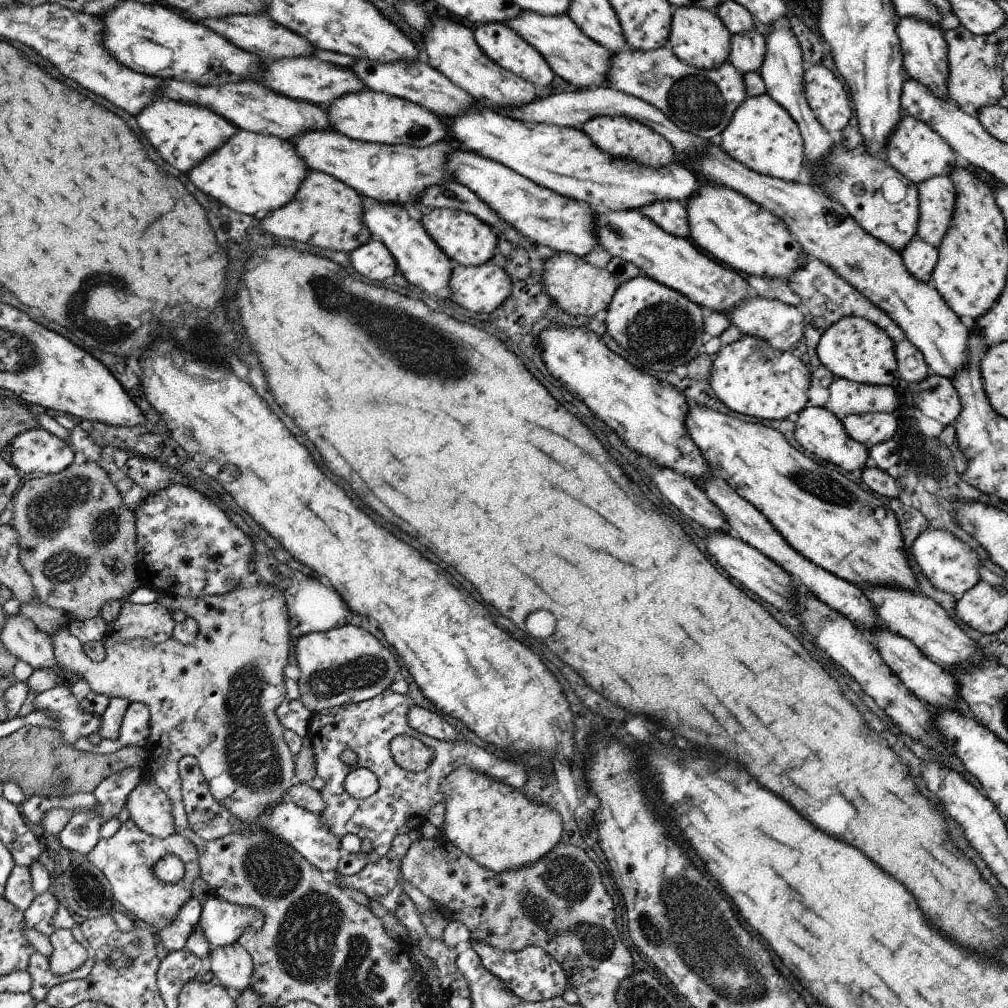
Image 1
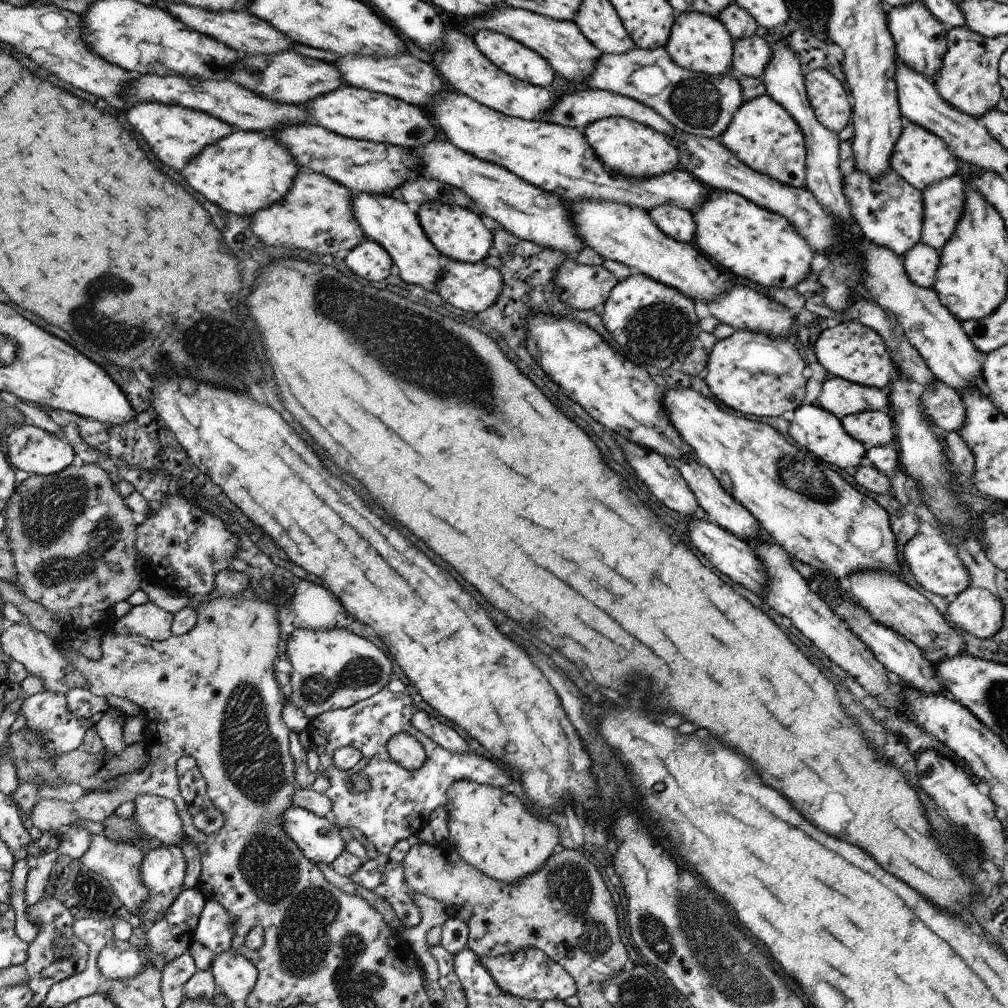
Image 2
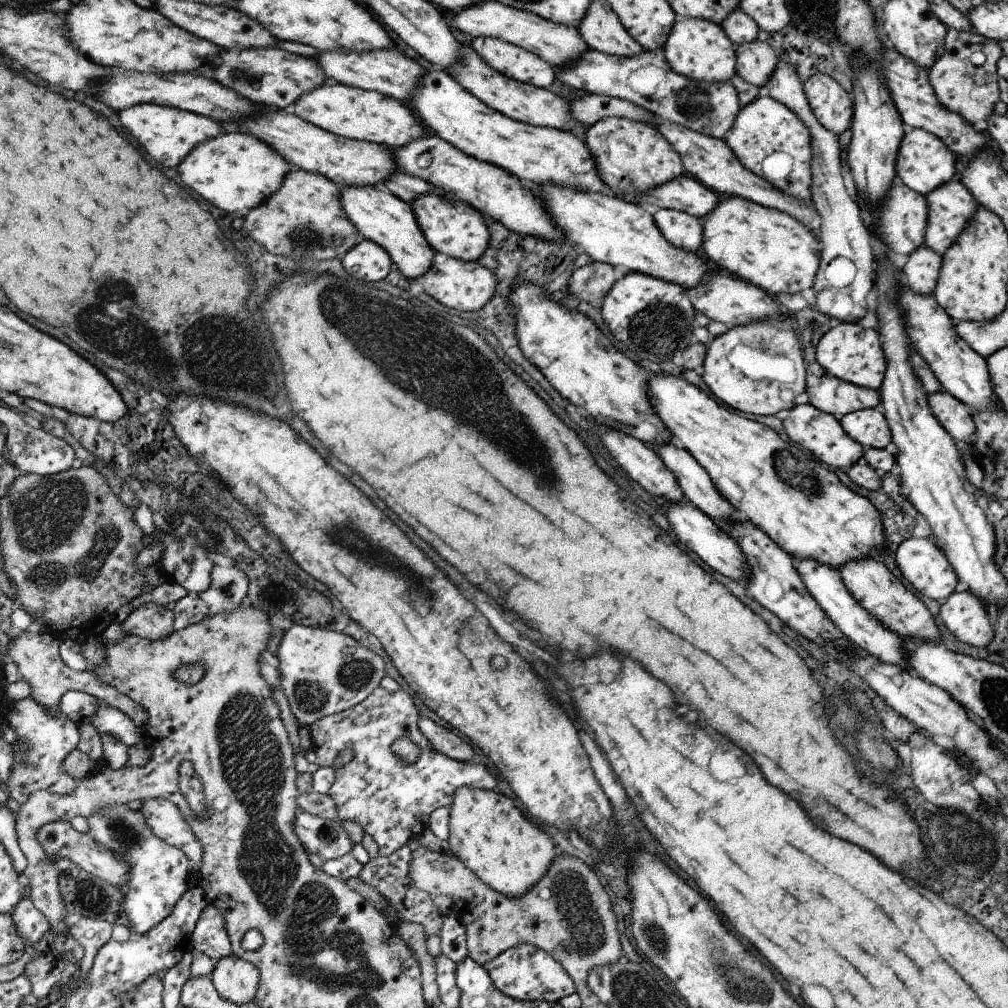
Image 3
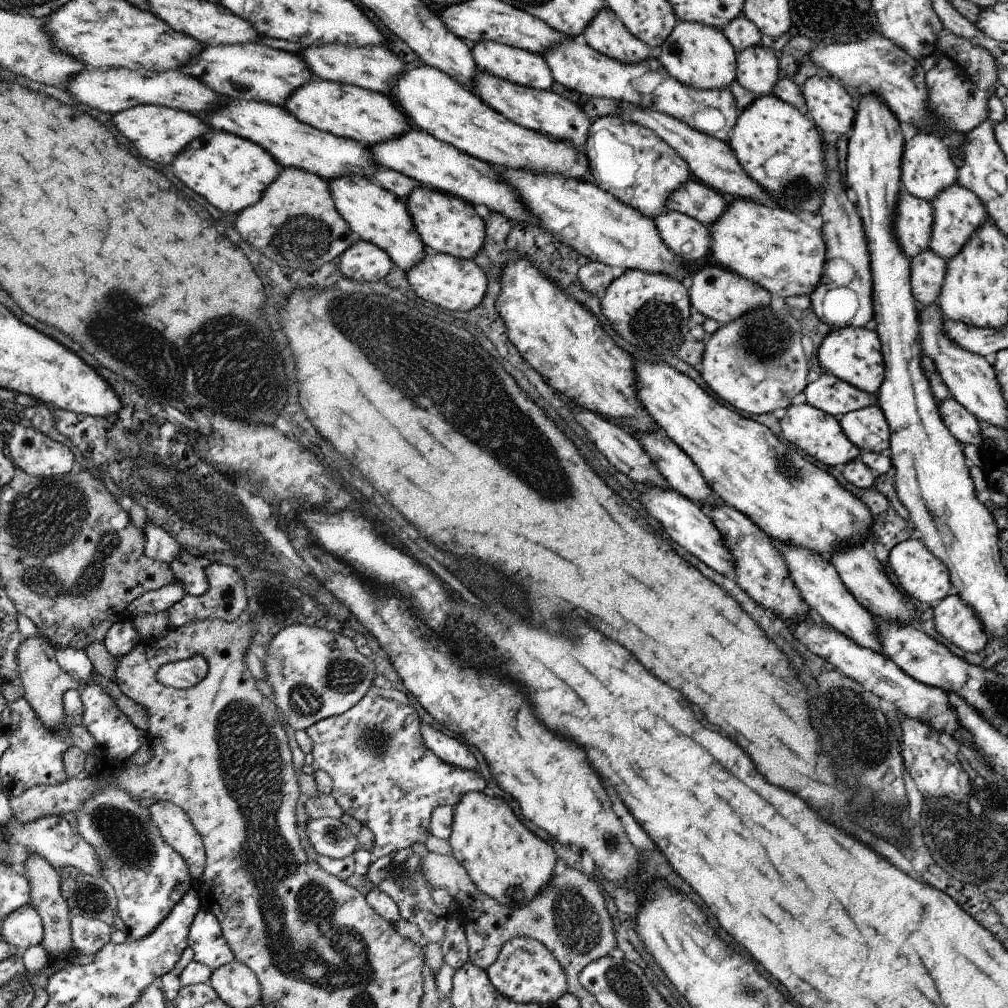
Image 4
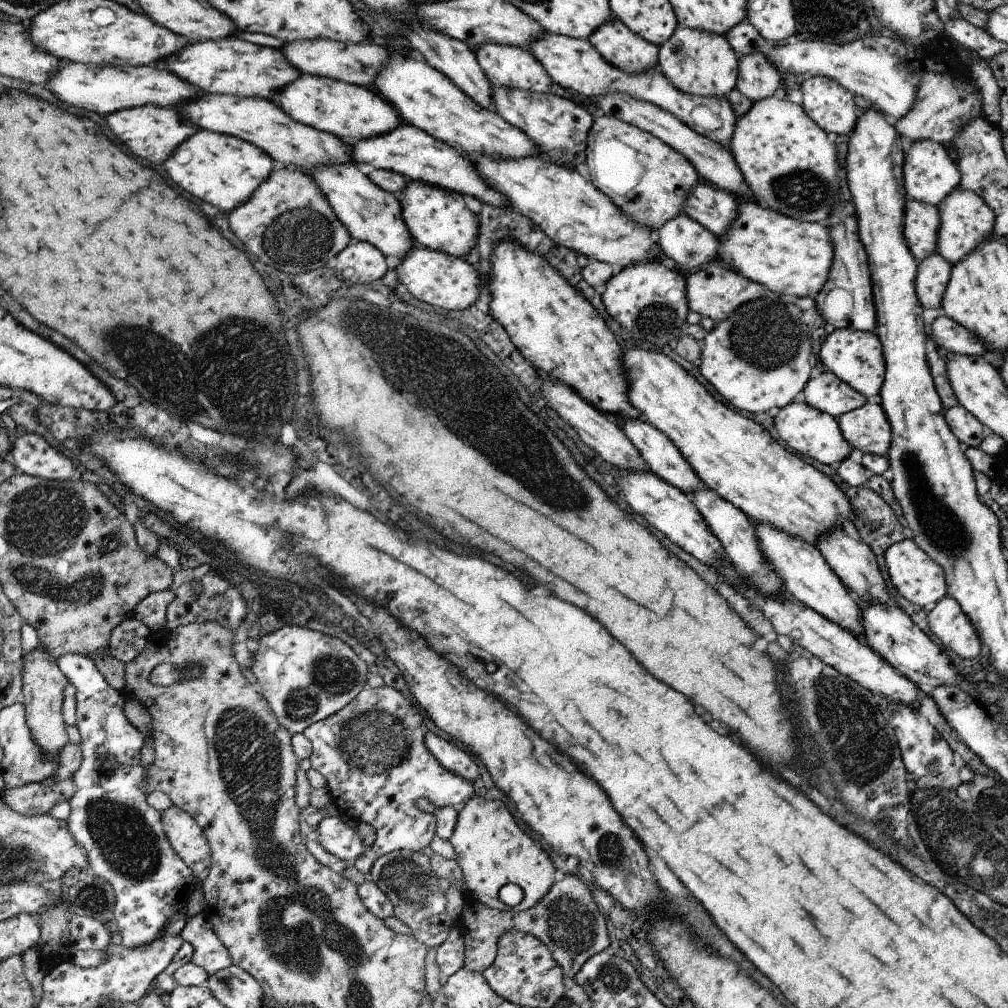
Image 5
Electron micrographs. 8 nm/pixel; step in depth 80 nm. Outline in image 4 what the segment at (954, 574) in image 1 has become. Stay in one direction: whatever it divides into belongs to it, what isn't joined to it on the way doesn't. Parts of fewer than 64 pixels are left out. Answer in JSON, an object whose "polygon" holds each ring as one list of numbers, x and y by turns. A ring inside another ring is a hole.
{"polygon":[[908,539,899,542,889,554,890,566,897,574,902,591,911,599,920,600,923,604,934,606,948,596,953,584,950,580,948,567,942,559,935,557,920,539]]}

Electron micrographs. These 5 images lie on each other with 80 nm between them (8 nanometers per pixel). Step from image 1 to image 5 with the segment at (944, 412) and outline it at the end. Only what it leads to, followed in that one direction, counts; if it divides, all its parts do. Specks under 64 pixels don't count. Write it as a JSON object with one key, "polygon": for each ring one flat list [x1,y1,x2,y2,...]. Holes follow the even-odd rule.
{"polygon":[[960,403,944,409,944,412,944,418,952,434,958,438,964,448,980,446,988,433,985,425,977,418,974,418,974,415,970,414,968,409]]}

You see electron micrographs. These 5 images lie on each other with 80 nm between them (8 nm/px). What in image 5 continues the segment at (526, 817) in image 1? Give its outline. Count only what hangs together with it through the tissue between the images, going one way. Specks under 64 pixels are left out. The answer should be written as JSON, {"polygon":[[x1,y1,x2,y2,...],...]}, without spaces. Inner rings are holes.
{"polygon":[[476,794,458,807,458,820,449,841,455,848,455,861,463,872,465,892,469,899,476,898,482,904,499,911,504,908,520,912,532,908,556,882,556,869,548,852,537,840,533,840,514,821,503,801,486,800],[506,883,516,883,523,890,523,899,515,907,506,907,498,897,498,891]]}

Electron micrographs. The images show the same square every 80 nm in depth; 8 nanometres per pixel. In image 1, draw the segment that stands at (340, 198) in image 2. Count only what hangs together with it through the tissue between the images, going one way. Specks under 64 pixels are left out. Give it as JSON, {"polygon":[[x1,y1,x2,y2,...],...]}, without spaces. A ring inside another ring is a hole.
{"polygon":[[310,170,297,196,286,206,264,216,266,218,262,220,262,226,272,236,312,244,318,248,334,248,352,253,372,239,364,220,364,197,354,187,322,171]]}

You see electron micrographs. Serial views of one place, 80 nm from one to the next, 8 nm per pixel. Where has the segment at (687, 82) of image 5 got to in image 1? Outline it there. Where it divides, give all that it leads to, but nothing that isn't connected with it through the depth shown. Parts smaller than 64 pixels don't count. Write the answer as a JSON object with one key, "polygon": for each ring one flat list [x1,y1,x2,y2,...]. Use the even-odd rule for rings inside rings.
{"polygon":[[693,6,675,7,670,28,667,46,686,64,710,70,729,60,732,34,715,10]]}

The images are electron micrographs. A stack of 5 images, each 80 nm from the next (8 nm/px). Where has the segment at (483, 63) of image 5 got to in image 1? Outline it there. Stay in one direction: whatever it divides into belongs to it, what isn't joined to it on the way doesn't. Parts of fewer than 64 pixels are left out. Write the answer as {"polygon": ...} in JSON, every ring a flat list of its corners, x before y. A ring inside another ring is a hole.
{"polygon":[[504,23,481,24,474,32,480,50,503,69,509,70,532,83,537,88,545,88,554,80,555,72,550,68,546,59,529,43,526,42,514,29]]}

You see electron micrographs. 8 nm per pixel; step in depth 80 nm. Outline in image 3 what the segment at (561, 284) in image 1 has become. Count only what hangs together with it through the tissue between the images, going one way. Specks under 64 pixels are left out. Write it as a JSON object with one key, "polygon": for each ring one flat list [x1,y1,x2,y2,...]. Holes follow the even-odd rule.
{"polygon":[[594,261,583,267,576,266,567,282,567,294,572,294,578,302,593,302,604,298,615,282,614,266]]}

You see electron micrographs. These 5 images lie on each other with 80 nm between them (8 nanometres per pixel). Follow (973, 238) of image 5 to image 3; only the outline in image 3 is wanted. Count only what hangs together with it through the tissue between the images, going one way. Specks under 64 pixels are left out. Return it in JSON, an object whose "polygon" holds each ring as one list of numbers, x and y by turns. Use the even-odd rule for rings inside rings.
{"polygon":[[958,176,929,192,925,199,928,205,928,224,923,244,939,255,944,255,948,247,953,245,956,237,961,235,969,218,973,217,978,202,976,202,973,194,962,184]]}

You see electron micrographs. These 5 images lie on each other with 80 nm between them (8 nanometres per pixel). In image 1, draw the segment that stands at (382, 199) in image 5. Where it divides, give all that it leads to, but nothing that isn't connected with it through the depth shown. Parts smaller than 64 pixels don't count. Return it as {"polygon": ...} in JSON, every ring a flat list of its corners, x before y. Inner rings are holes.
{"polygon":[[365,197,364,201,365,225,370,229,372,240,383,242,389,247,390,254,396,260,397,270,402,276,417,289,426,290,438,296,440,300,451,298,450,279,454,263,432,240,421,221,412,219,400,205,386,205,370,197]]}

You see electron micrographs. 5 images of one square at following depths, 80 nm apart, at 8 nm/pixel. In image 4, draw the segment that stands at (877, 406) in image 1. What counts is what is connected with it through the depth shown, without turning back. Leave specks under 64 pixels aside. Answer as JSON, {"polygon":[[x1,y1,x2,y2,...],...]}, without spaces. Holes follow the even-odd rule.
{"polygon":[[826,372,820,374,818,381,808,383,803,392,808,404,837,418,850,411,871,407,876,404,878,396]]}

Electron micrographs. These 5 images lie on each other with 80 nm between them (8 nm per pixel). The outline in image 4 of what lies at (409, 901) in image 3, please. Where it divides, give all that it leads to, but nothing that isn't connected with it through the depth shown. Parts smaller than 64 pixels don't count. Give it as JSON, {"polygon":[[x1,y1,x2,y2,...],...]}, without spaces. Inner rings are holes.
{"polygon":[[411,848,400,849,396,852,390,853,385,857,375,859,372,864,369,864,365,870,365,875,370,882,375,884,375,888,381,890,384,894,387,894,398,905,399,913,402,919,408,922,416,923,416,926,420,929,421,934,424,936,424,942,442,942,445,935,448,915,450,911,441,905,436,904,432,900,432,888,427,883,427,880,423,878,423,872,420,868,421,858,414,853]]}

